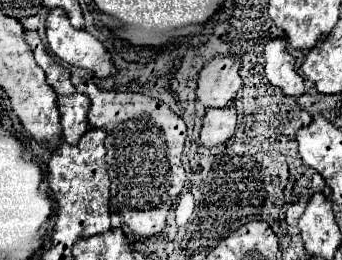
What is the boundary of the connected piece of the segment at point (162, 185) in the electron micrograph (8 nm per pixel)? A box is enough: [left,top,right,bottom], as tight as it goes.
[75,79,185,237]

